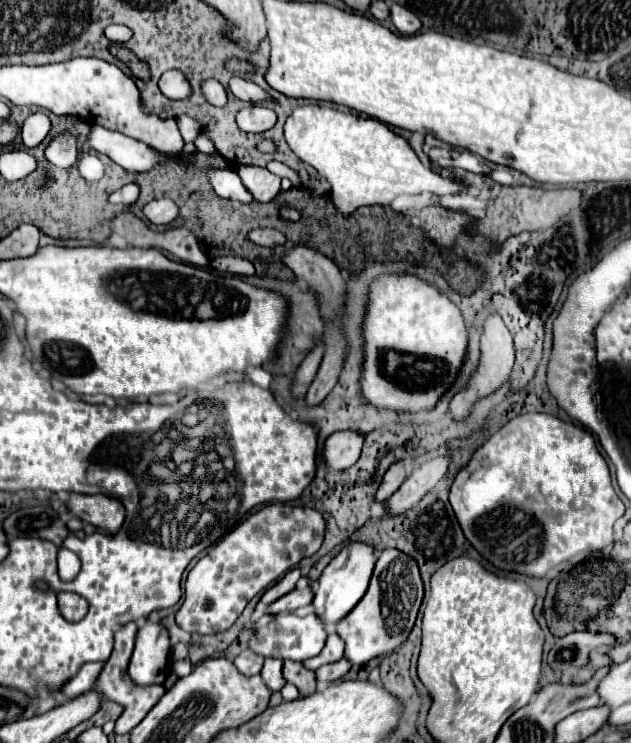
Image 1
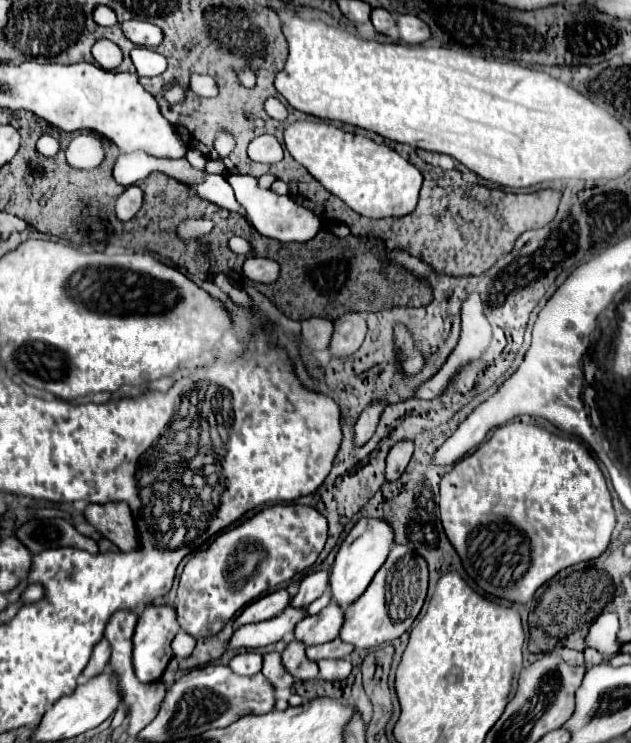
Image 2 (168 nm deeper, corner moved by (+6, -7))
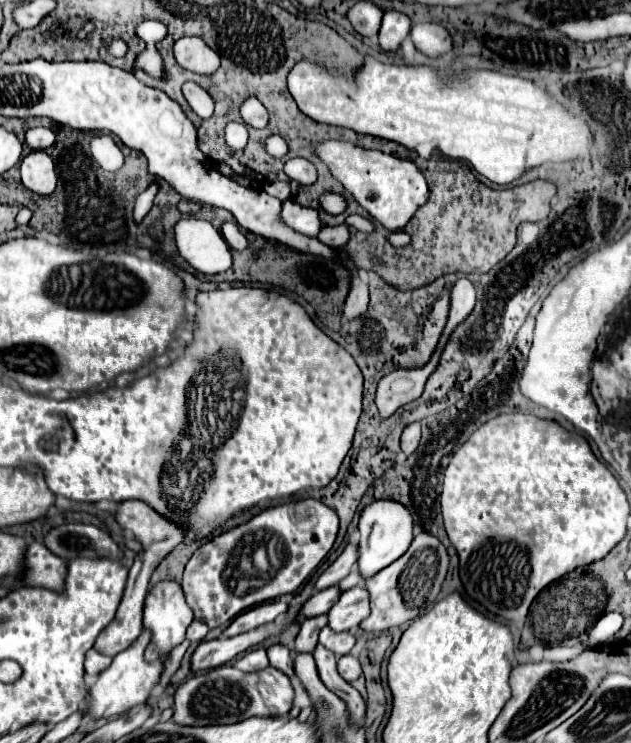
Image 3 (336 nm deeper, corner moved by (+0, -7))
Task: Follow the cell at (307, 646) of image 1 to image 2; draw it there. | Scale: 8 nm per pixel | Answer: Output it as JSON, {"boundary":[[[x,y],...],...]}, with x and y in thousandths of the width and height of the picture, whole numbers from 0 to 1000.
{"boundary":[[[521,813],[499,829],[483,829],[468,848],[461,851],[461,859],[455,864],[480,864],[483,869],[506,869],[515,864],[525,864],[534,859],[544,840],[544,821],[531,813]]]}

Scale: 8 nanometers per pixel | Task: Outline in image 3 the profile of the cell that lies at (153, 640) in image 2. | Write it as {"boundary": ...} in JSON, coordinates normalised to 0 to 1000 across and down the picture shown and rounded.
{"boundary":[[[255,781],[246,789],[239,789],[233,805],[230,805],[230,826],[227,826],[227,843],[242,851],[239,869],[230,878],[233,888],[249,888],[255,880],[271,878],[274,869],[287,867],[293,861],[293,848],[306,834],[306,824],[293,810],[290,794],[274,781]]]}

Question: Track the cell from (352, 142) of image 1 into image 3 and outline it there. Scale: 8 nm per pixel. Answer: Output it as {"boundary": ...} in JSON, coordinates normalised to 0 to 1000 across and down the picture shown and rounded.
{"boundary":[[[534,188],[502,194],[499,205],[521,223],[525,234],[547,250],[547,256],[556,258],[563,269],[616,310],[635,310],[680,264],[677,245],[651,215],[607,207],[601,202],[578,202],[556,191]]]}

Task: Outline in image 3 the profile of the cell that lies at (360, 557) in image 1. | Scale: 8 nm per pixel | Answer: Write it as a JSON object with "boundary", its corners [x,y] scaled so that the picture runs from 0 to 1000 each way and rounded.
{"boundary":[[[597,673],[585,681],[578,681],[572,700],[569,700],[569,767],[578,778],[588,778],[629,751],[635,751],[651,727],[655,727],[655,697],[648,694],[648,686],[635,681],[635,676],[616,676],[616,673]]]}

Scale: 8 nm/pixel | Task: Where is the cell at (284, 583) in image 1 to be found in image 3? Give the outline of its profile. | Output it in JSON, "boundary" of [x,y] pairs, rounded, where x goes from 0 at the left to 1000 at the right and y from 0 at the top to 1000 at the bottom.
{"boundary":[[[445,808],[410,813],[410,816],[385,824],[385,826],[379,826],[379,829],[360,843],[360,848],[353,851],[353,856],[376,856],[376,853],[404,848],[404,845],[410,845],[410,843],[417,843],[417,840],[433,837],[436,832],[442,832],[442,829],[452,826],[452,824],[455,824],[455,813],[445,810]]]}

